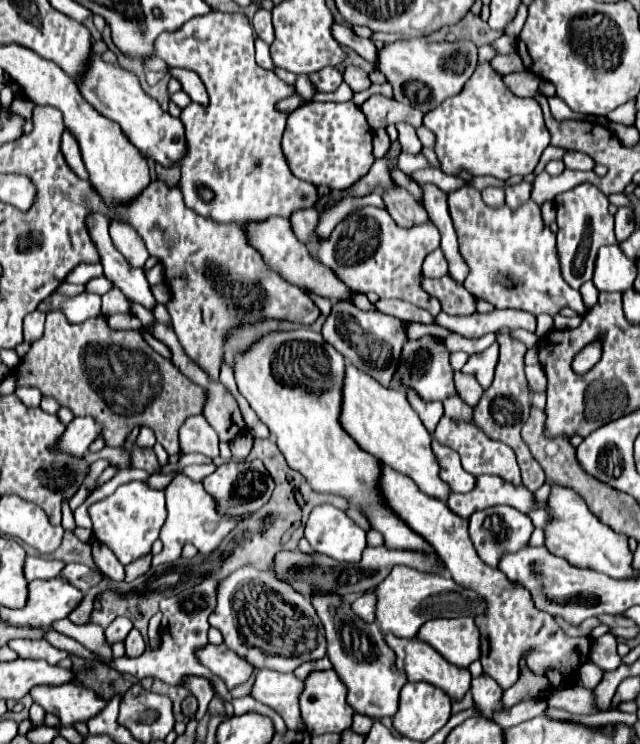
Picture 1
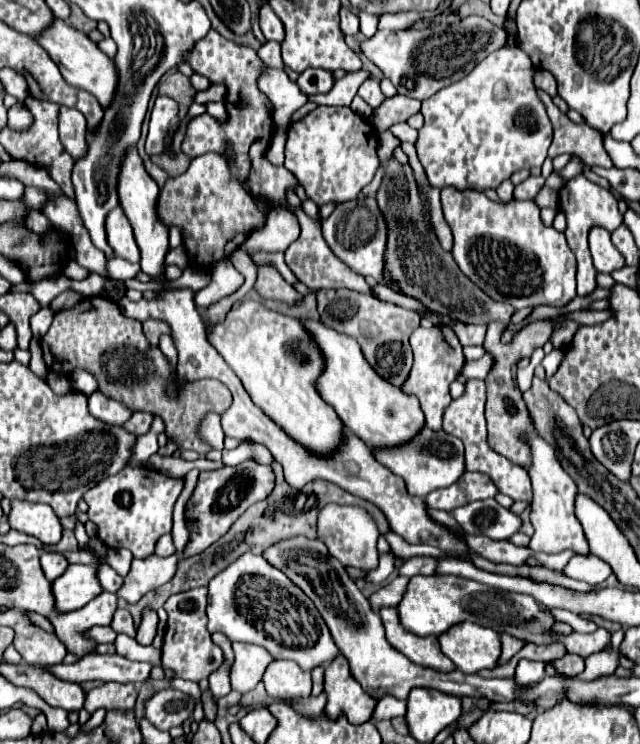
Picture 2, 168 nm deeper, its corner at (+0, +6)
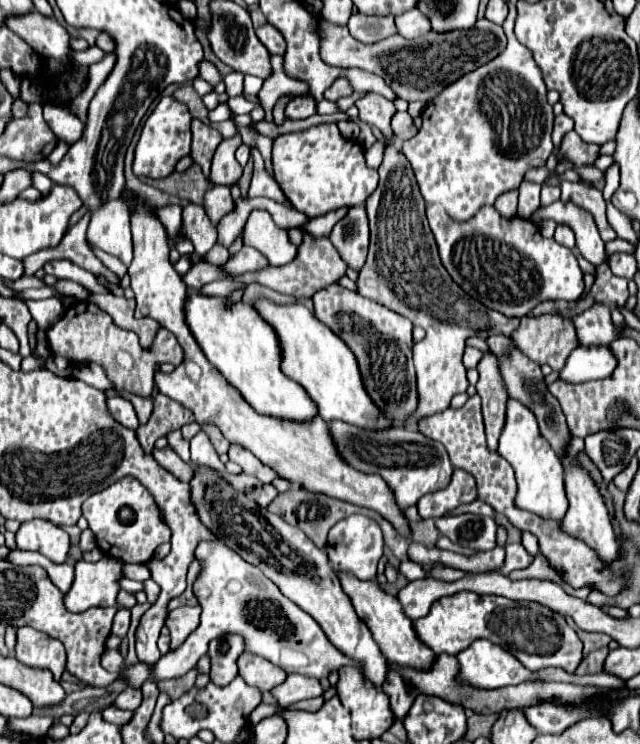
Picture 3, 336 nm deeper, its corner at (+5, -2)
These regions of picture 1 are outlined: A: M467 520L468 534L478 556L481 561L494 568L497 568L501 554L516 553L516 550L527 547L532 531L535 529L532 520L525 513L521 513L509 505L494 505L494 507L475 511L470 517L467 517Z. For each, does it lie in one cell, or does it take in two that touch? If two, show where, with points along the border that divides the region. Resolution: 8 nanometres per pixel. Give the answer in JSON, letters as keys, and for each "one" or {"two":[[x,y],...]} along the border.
{"A":"one"}

